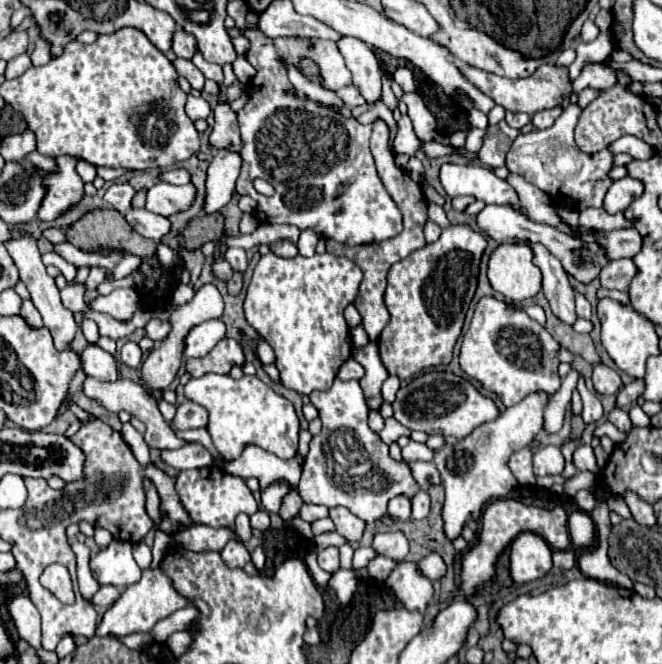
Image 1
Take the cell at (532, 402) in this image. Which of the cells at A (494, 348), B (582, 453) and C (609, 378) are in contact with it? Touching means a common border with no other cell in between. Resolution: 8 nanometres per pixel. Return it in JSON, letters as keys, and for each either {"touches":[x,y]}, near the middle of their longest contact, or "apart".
{"A":{"touches":[528,396]},"B":"apart","C":"apart"}

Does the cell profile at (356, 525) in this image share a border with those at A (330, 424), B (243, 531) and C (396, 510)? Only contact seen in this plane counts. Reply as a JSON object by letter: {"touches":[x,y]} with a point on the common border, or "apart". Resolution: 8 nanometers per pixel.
{"A":{"touches":[351,512]},"B":"apart","C":"apart"}

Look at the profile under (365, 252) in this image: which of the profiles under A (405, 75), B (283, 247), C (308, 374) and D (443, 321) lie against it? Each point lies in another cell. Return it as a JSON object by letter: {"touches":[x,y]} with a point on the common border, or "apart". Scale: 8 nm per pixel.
{"A":"apart","B":"apart","C":{"touches":[355,264]},"D":{"touches":[386,288]}}

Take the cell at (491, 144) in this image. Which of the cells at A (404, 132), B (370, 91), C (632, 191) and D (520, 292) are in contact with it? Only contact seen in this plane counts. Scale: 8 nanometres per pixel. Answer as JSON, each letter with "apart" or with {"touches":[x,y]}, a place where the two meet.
{"A":"apart","B":"apart","C":"apart","D":"apart"}

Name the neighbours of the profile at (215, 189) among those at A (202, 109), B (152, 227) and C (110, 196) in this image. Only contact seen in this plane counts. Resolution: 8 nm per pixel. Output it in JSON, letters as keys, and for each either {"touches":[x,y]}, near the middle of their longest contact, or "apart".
{"A":"apart","B":"apart","C":"apart"}

